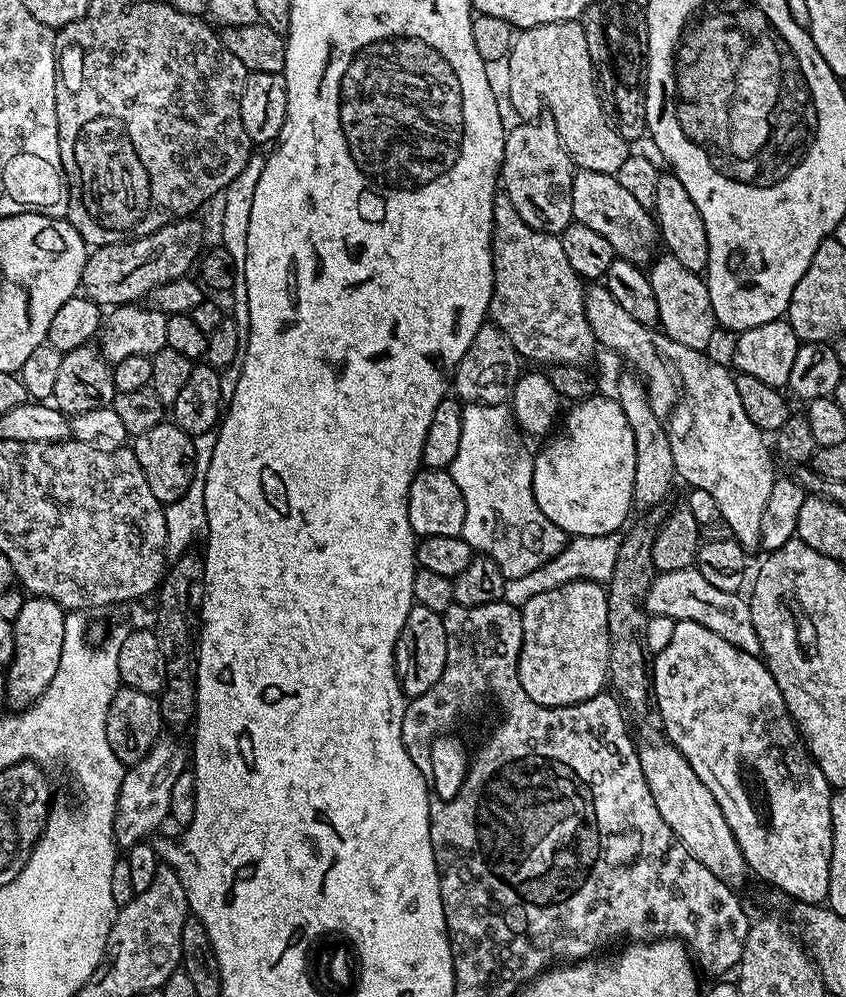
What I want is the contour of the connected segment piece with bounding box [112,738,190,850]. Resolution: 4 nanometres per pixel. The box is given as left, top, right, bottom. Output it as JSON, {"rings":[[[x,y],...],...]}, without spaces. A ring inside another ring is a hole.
{"rings":[[[161,738],[148,751],[146,758],[131,765],[122,778],[122,786],[116,803],[116,817],[114,818],[114,834],[116,847],[127,850],[151,837],[161,826],[163,820],[169,819],[170,793],[174,786],[174,778],[182,774],[189,767],[190,752],[183,748],[176,740]]]}

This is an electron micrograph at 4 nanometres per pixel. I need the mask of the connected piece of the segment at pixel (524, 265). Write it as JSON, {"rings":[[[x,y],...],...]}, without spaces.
{"rings":[[[500,194],[496,197],[496,205],[492,207],[492,269],[494,270],[494,286],[492,287],[492,301],[488,307],[491,323],[497,324],[510,338],[514,350],[525,361],[533,360],[533,365],[551,366],[553,364],[570,364],[584,366],[588,359],[598,351],[596,335],[590,330],[590,322],[586,318],[584,309],[585,281],[570,267],[566,253],[562,251],[559,235],[551,232],[539,232],[518,216],[514,202]]]}

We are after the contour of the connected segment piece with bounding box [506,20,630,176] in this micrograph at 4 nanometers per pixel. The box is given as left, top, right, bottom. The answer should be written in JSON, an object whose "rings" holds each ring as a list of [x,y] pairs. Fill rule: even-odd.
{"rings":[[[580,20],[523,29],[512,41],[506,67],[508,100],[521,121],[537,119],[541,115],[540,103],[544,103],[573,165],[580,170],[616,175],[618,166],[622,166],[630,154],[630,144],[621,138],[606,111]]]}

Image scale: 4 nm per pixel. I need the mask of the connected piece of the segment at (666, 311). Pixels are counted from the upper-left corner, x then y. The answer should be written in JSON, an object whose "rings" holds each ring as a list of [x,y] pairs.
{"rings":[[[667,254],[659,256],[655,257],[654,263],[647,269],[650,282],[654,286],[654,298],[658,298],[659,327],[664,335],[674,338],[674,342],[682,342],[682,346],[707,349],[712,335],[718,332],[718,325],[710,306],[705,277],[701,273],[686,270],[686,266],[678,262],[678,258]]]}

